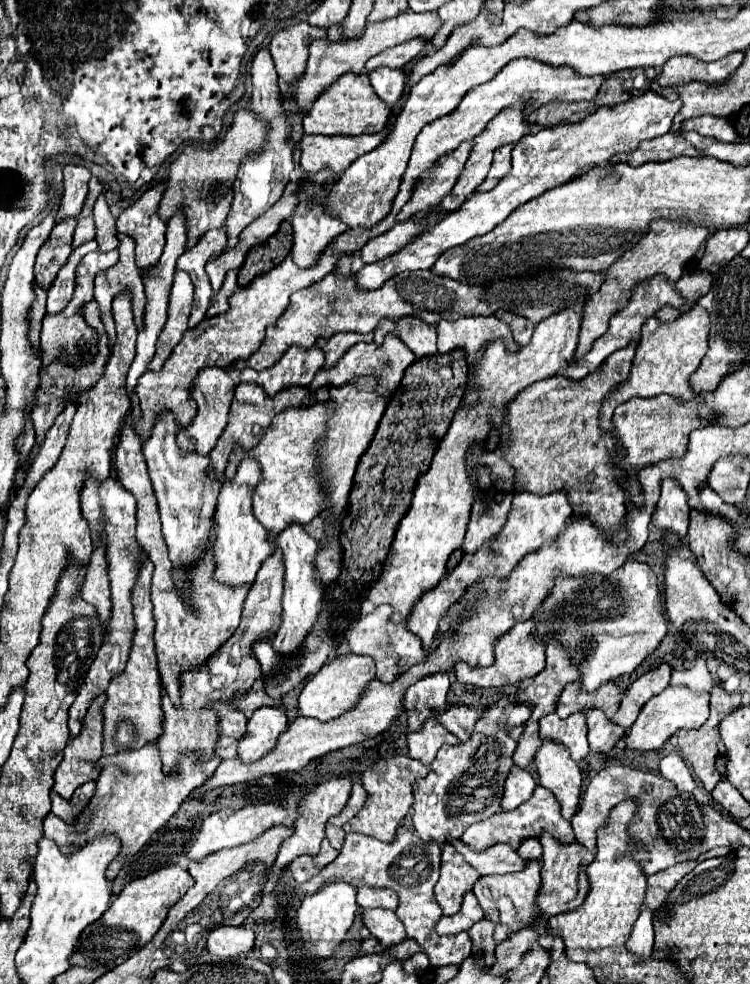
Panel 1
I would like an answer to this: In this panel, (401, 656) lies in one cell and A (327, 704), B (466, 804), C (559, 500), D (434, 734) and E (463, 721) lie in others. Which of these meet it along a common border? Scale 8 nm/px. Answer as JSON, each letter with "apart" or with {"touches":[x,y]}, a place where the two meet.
{"A":{"touches":[369,657]},"B":"apart","C":{"touches":[416,636]},"D":"apart","E":"apart"}

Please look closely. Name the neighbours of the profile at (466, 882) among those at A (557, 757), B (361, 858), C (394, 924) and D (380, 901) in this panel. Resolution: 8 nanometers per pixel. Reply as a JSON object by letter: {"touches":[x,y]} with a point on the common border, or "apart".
{"A":"apart","B":{"touches":[435,883]},"C":"apart","D":"apart"}

